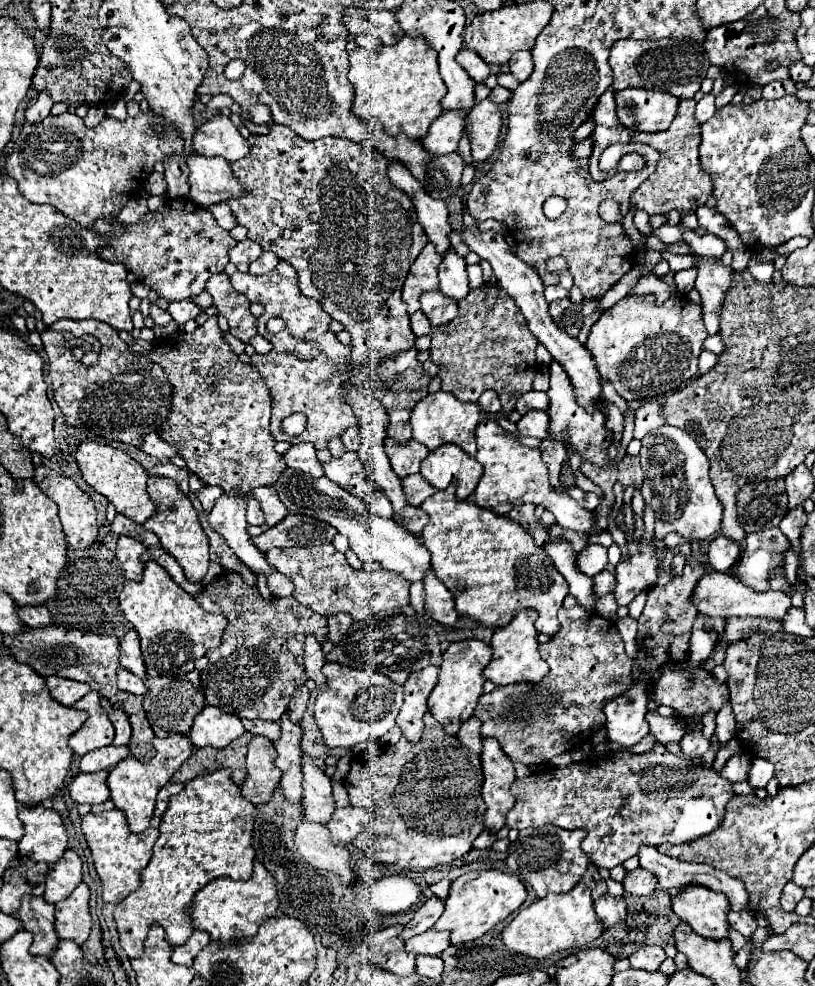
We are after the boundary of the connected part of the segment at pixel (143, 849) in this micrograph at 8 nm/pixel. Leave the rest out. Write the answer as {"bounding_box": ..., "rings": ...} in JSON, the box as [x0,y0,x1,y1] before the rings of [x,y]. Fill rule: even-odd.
{"bounding_box":[82,808,158,904],"rings":[[[118,808],[102,814],[86,814],[82,818],[82,832],[86,836],[86,842],[92,852],[92,860],[96,866],[96,872],[102,880],[102,898],[104,902],[118,904],[122,902],[130,892],[134,892],[140,886],[140,872],[148,866],[152,858],[152,846],[158,838],[158,828],[146,828],[140,834],[134,834],[128,830],[126,814]]]}

